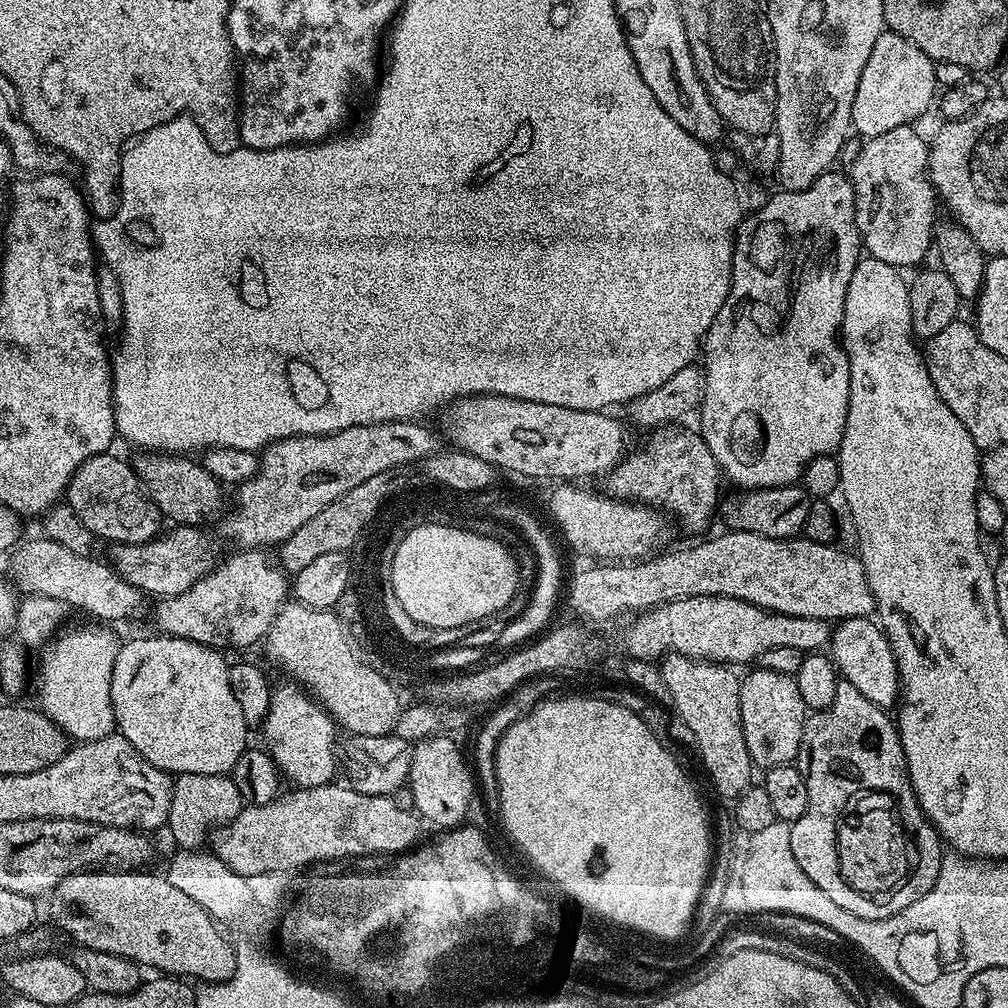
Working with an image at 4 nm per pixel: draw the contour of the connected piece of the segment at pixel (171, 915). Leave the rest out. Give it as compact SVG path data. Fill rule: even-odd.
M85 870L83 872L75 872L63 879L55 888L51 895L52 906L50 912L55 919L55 924L64 932L66 932L79 947L103 950L107 953L118 954L120 957L126 957L133 960L137 964L146 967L158 969L159 973L171 975L176 978L187 978L190 980L202 980L204 984L220 984L228 981L233 977L237 970L237 956L233 949L231 941L227 935L219 928L212 916L205 908L192 898L187 897L182 890L177 889L170 884L165 875L150 874L148 870Z

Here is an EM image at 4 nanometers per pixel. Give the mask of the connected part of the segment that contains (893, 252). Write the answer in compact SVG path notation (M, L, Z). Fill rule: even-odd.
M903 124L886 134L865 139L864 149L857 154L850 171L863 251L871 259L901 270L925 263L924 255L934 248L934 229L938 223L938 197L928 177L930 144L914 129L912 124Z

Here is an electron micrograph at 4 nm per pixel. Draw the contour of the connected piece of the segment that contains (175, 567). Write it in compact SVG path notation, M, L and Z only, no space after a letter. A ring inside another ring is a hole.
M176 526L171 530L173 532L165 531L146 544L117 544L111 549L111 563L119 576L149 597L167 598L182 594L213 571L218 563L211 542L200 533L199 527Z

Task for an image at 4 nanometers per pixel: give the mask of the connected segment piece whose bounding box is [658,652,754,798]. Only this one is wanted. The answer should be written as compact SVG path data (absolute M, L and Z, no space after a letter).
M677 652L663 657L658 671L662 682L666 682L666 690L672 695L671 707L676 708L680 720L696 735L696 748L700 751L700 760L716 787L720 796L735 798L741 796L753 783L752 772L754 765L750 758L750 750L746 750L746 738L742 730L742 714L740 713L740 681L739 675L735 676L731 667L723 664L711 664L708 660L695 660Z

